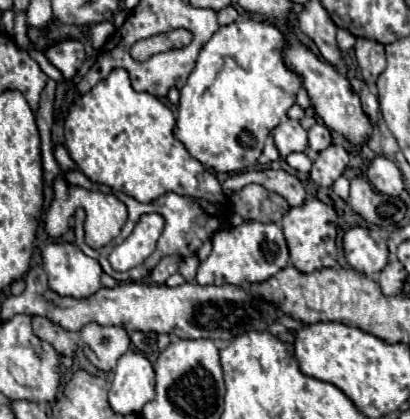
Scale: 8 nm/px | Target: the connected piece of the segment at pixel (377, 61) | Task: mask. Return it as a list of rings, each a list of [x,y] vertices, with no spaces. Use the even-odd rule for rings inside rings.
[[[357,38],[356,59],[360,63],[360,71],[362,77],[368,85],[374,85],[378,75],[384,71],[386,67],[386,57],[384,57],[384,45],[370,39]]]

